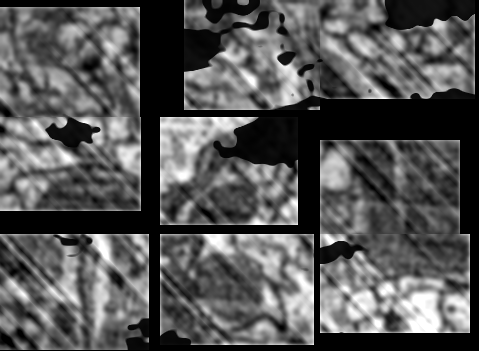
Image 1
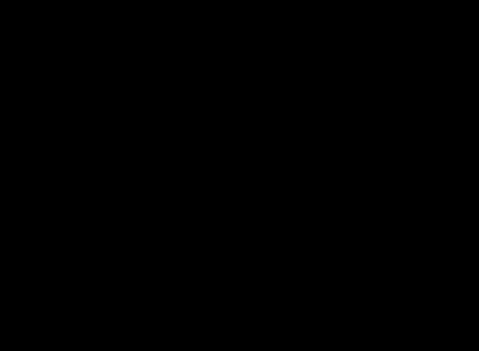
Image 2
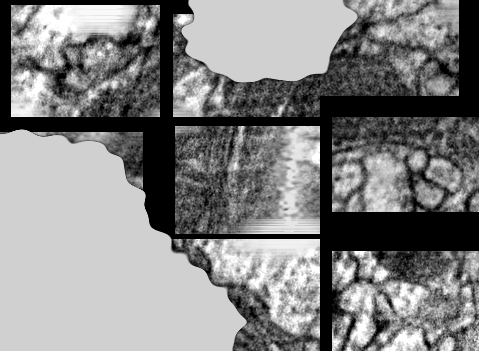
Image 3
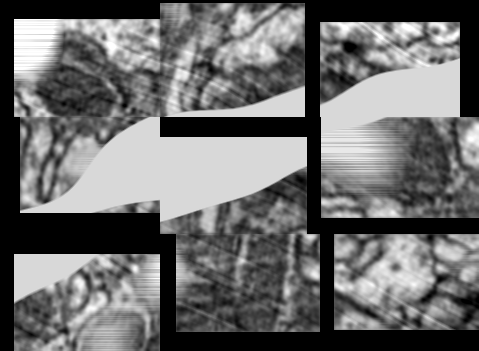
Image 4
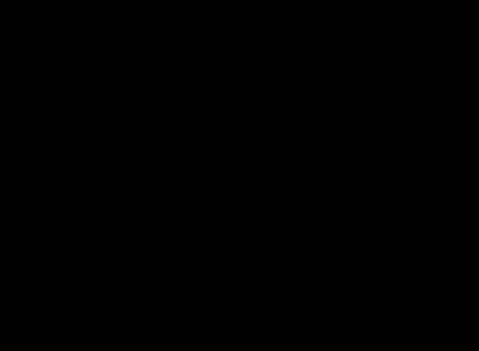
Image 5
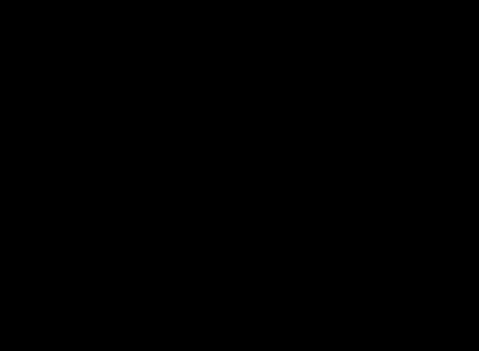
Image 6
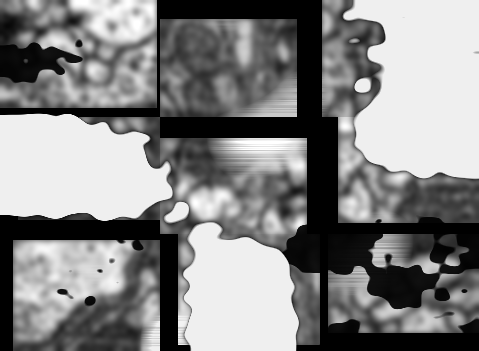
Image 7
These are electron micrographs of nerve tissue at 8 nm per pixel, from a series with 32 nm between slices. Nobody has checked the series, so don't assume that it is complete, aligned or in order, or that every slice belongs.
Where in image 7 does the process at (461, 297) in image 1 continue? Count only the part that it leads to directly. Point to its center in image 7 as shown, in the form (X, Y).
(469, 300)

